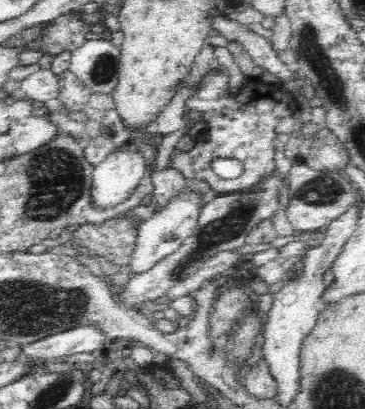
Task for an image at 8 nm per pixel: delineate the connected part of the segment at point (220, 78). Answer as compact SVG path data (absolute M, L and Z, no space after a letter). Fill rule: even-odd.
M210 69L201 78L201 87L195 91L195 94L188 97L186 107L199 111L202 119L207 123L207 139L202 143L195 143L189 151L173 152L170 157L170 163L173 168L177 168L187 179L198 179L207 181L211 189L217 193L225 193L237 191L240 189L252 188L261 178L263 174L275 169L275 147L272 141L279 133L276 132L277 124L286 117L295 117L299 120L299 109L301 106L295 99L295 94L286 90L284 84L265 83L257 79L246 79L239 93L233 93L229 90L229 76L222 71L214 71ZM215 159L236 159L243 164L242 174L235 179L220 178L213 171L211 163Z

